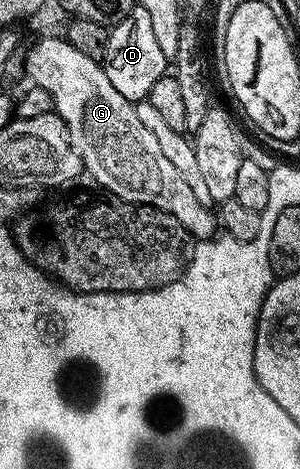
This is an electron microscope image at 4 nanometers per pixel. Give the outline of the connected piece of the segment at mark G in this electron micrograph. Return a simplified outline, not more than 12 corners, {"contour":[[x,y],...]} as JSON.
{"contour":[[66,38],[40,39],[25,76],[49,92],[104,193],[216,235],[135,104]]}

